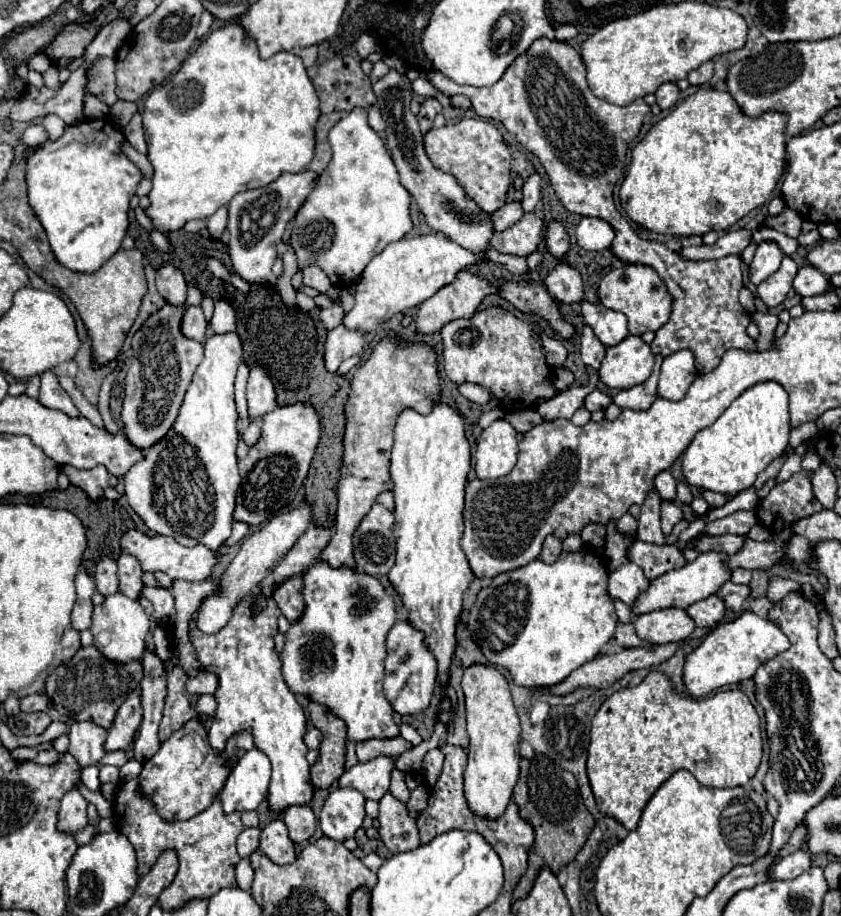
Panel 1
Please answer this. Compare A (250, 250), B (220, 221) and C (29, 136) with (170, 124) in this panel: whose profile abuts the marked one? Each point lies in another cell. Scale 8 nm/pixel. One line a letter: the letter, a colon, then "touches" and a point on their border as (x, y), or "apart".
A: touches (265, 185)
B: touches (215, 211)
C: apart

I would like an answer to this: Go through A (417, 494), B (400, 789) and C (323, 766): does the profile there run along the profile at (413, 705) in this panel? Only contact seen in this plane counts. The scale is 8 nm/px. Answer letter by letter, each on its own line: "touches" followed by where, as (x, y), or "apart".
A: touches (428, 646)
B: apart
C: apart

